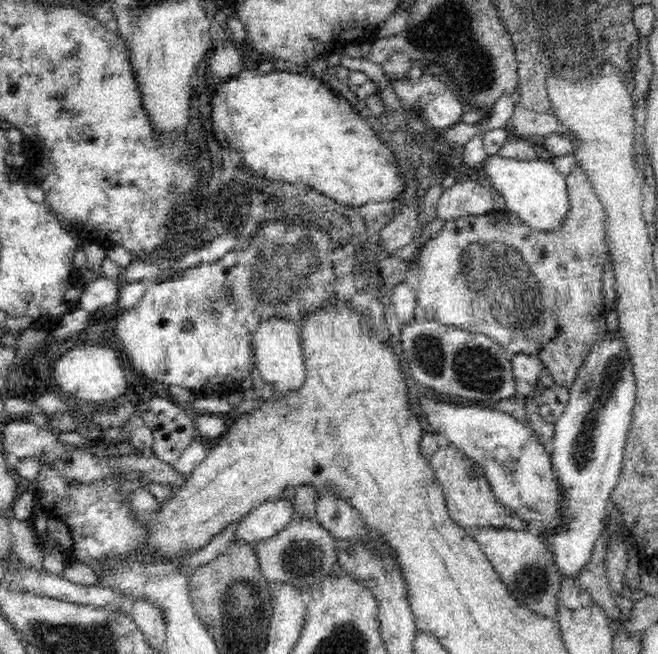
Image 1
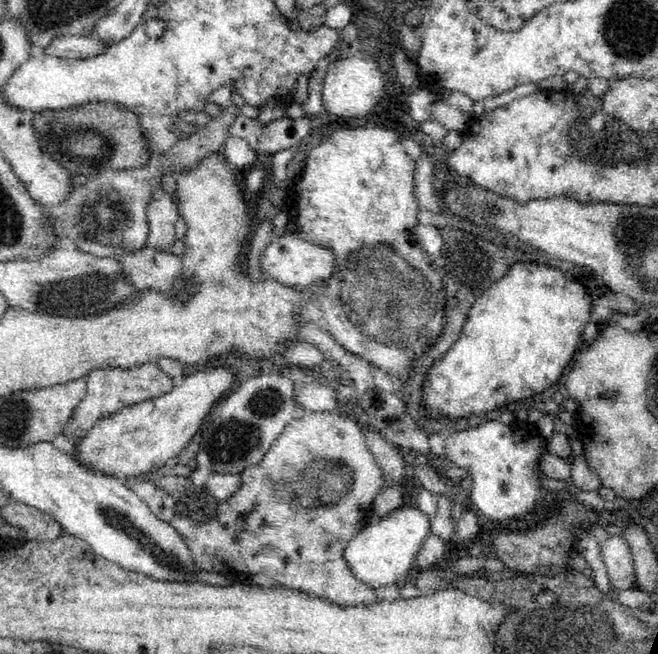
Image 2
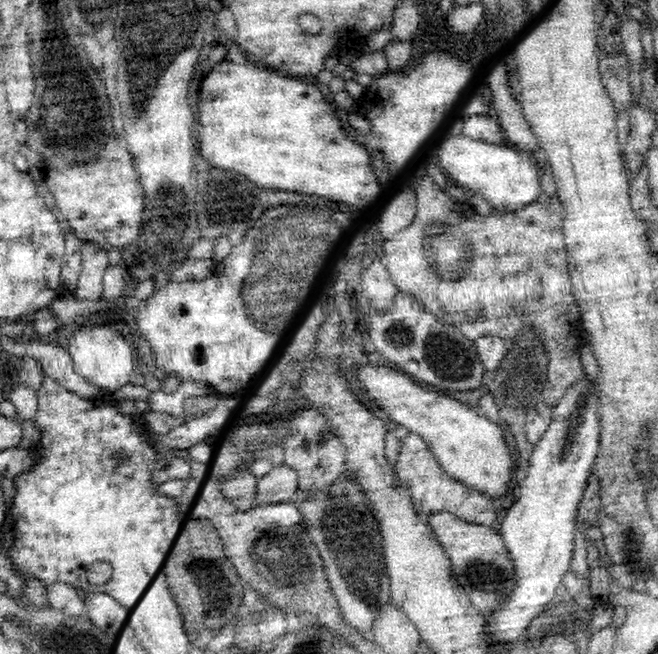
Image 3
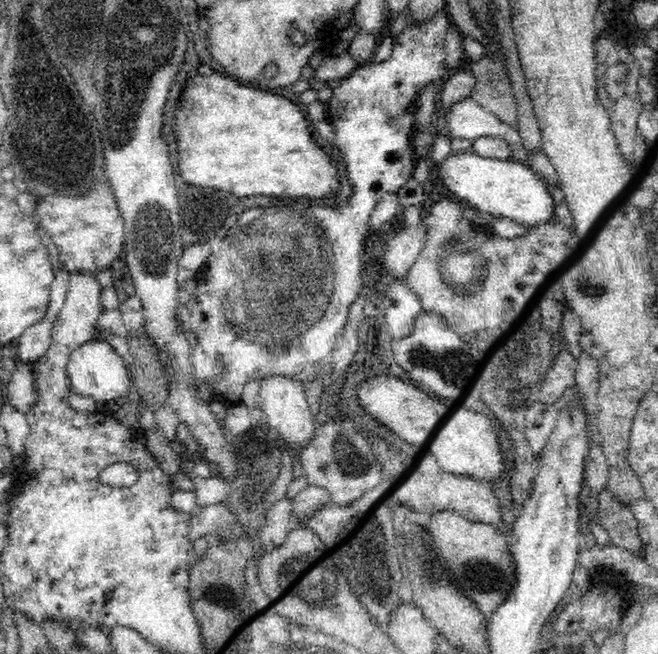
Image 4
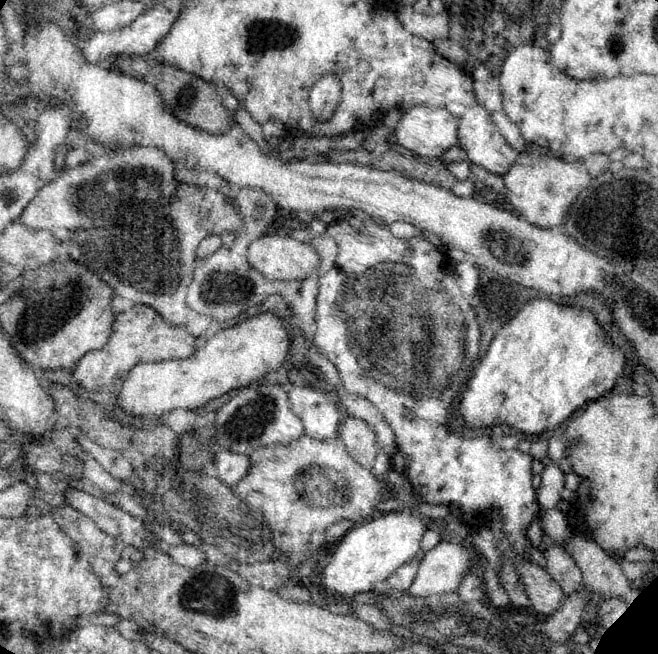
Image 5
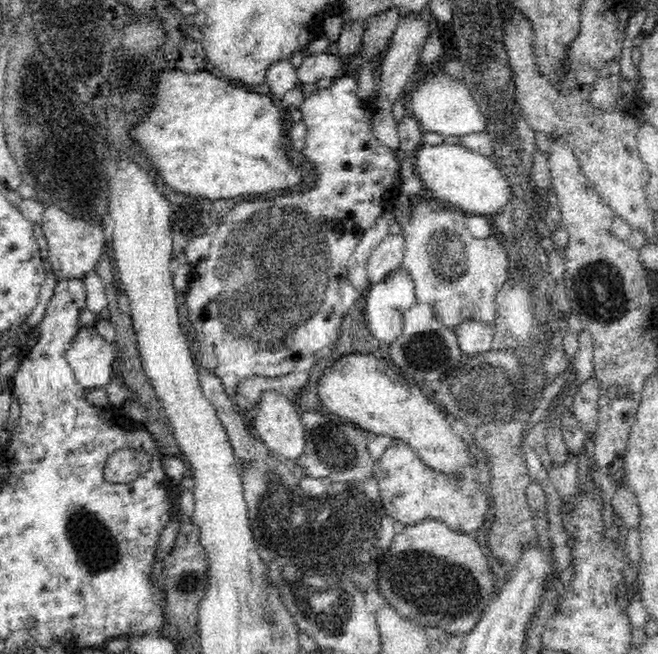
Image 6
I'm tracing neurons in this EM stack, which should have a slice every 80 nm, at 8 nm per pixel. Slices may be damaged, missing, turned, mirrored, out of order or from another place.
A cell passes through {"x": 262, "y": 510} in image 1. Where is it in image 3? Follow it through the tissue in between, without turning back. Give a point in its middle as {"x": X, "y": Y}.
{"x": 279, "y": 485}

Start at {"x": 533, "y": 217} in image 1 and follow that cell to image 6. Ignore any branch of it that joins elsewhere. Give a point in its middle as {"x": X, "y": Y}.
{"x": 464, "y": 180}

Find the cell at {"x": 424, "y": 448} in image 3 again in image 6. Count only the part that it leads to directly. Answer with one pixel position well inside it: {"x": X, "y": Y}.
{"x": 412, "y": 492}

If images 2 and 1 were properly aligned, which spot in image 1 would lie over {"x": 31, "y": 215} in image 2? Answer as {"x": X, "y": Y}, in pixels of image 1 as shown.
{"x": 324, "y": 629}

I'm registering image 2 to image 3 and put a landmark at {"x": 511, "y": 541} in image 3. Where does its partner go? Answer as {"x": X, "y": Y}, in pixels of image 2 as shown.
{"x": 44, "y": 444}

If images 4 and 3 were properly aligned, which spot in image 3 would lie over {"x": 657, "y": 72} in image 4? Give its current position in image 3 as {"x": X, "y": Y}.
{"x": 655, "y": 64}

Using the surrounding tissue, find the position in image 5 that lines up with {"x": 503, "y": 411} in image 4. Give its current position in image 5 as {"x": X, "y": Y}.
{"x": 148, "y": 447}

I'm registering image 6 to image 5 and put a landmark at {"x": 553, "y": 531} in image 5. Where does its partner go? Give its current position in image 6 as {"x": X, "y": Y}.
{"x": 360, "y": 43}

